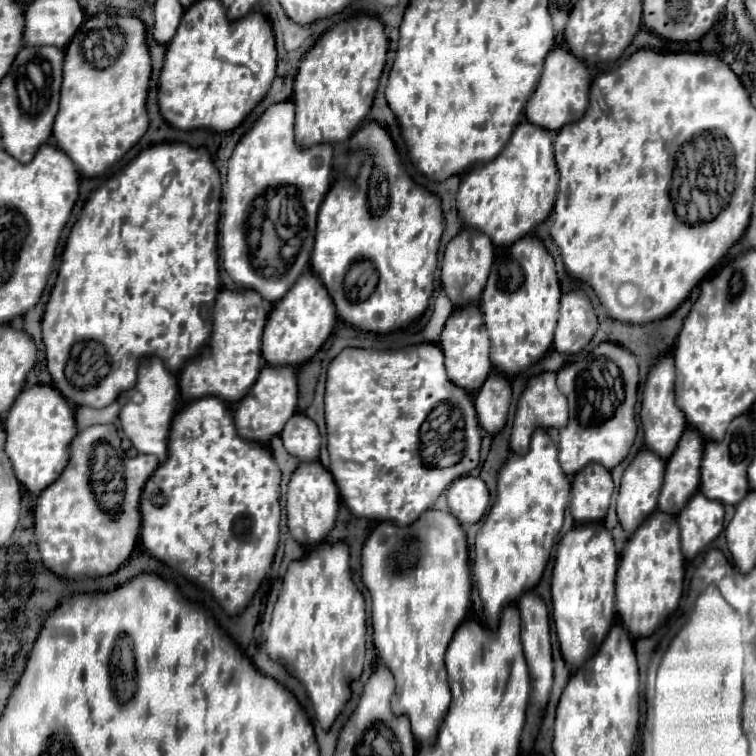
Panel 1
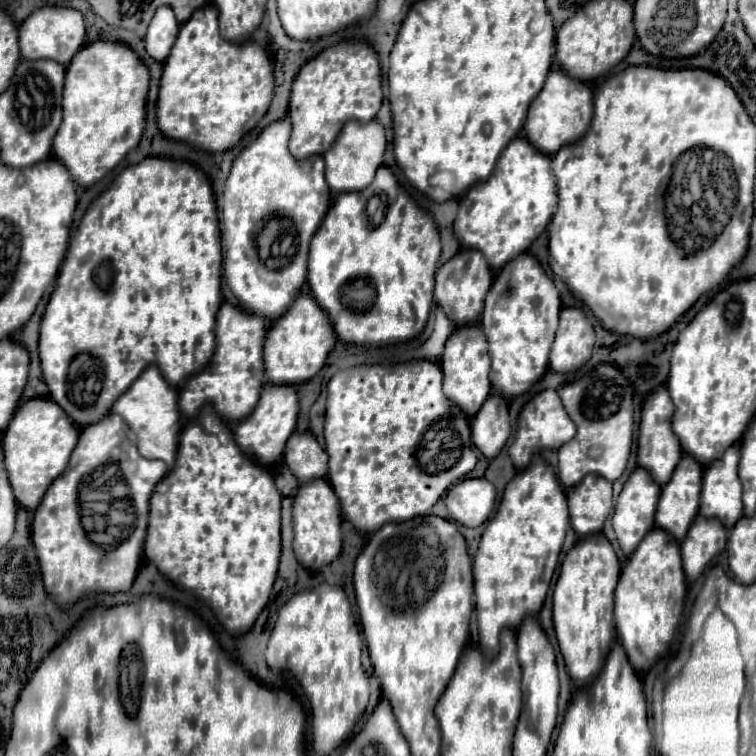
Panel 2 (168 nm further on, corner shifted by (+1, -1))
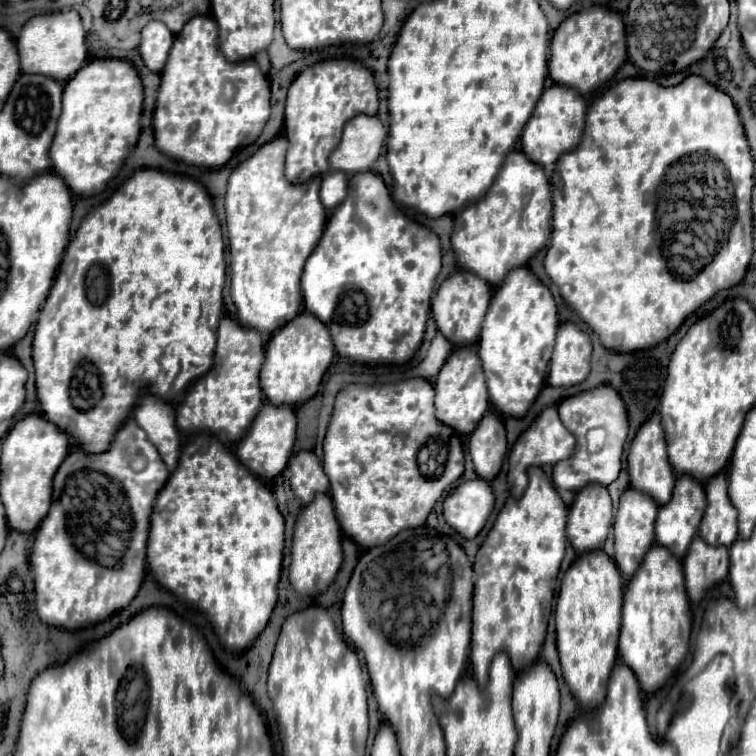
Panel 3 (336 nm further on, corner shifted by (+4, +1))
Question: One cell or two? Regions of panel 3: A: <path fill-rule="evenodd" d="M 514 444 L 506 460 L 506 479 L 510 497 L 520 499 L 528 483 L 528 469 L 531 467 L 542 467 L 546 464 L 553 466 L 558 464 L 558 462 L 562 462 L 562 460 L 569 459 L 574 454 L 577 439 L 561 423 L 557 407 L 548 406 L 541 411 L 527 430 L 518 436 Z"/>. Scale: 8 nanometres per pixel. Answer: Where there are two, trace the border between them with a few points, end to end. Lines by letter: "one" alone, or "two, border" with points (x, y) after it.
A: one

